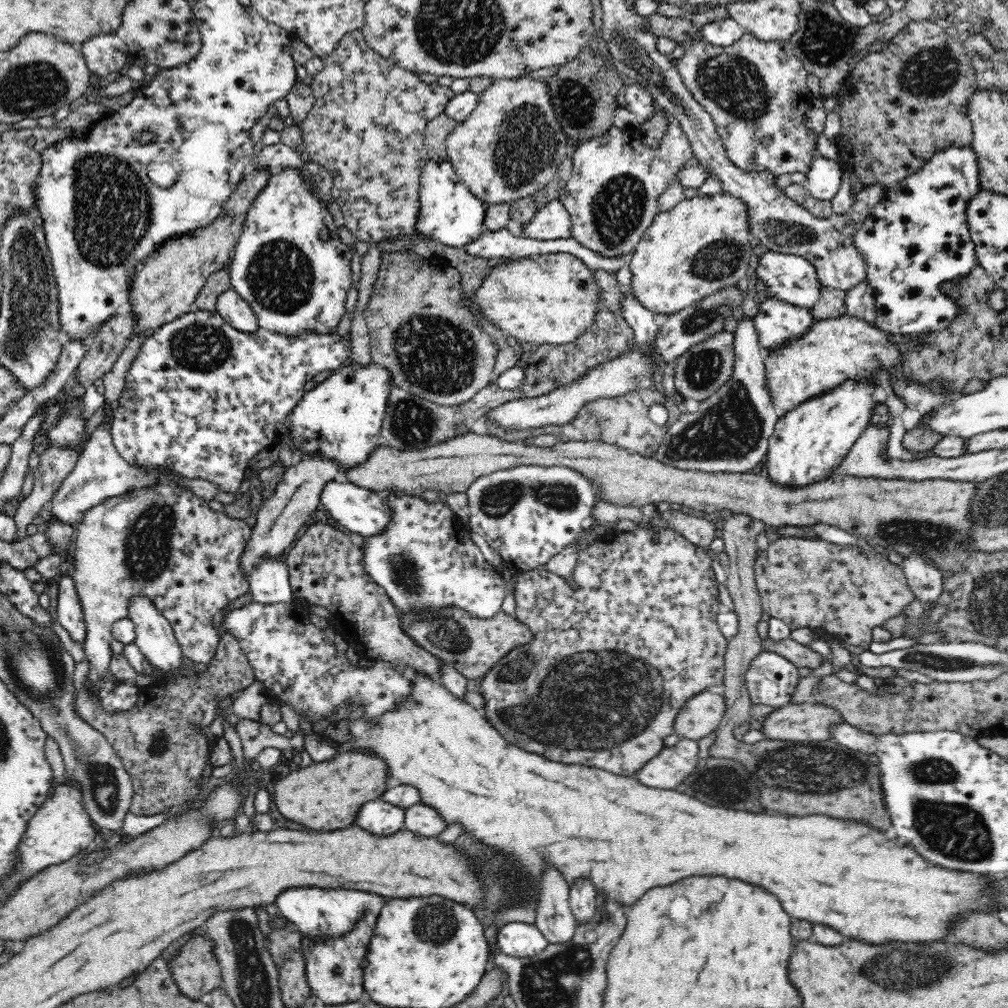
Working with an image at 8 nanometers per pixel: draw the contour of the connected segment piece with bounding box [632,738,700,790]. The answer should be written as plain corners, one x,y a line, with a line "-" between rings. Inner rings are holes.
686,738
680,740
676,745
664,747
656,756
653,756
640,770
632,776
636,777
641,784
650,788
675,789
685,778
688,778
698,764
698,743

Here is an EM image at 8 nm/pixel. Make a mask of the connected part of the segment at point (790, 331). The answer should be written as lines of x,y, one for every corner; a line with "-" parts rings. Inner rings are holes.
758,297
757,301
754,326
761,348
768,351
804,334
814,322
807,308
794,306
776,297

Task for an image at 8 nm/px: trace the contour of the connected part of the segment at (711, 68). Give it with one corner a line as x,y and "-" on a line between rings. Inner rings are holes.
745,32
731,45
719,47
698,37
685,46
683,56
673,63
693,98
712,116
716,133
734,167
746,172
766,171
776,177
810,172
810,164
818,154
817,139
810,136
805,122
815,98
806,86
809,72
795,55
789,40
760,41
752,33

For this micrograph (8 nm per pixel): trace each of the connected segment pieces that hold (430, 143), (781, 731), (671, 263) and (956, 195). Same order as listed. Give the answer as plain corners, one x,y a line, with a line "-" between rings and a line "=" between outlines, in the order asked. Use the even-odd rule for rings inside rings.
445,113
432,119
425,128
425,147
430,157
437,161
448,160
448,137
458,126
457,120
449,118
=
790,704
768,714
760,724
768,739
792,742
818,742
831,738
831,728
841,723
841,714
833,707
815,704
=
721,192
714,195
699,194
681,200
670,210
659,212
639,244
636,244
627,265
632,273
632,284
627,290
648,311
673,315
720,288
744,282
748,272
748,258
753,255
754,244
754,237
748,227
748,209
740,198
=
950,147
936,153
919,172
897,182
892,188
888,188
880,202
871,210
869,216
856,228
856,233
853,235
853,244
866,259
866,281
868,281
868,285
874,288
874,297
876,297
876,320
874,320
873,324
886,333
918,336
925,332
943,329
958,316
959,306
957,306
955,300
949,297
947,287
969,275
971,270
978,266
975,253
976,246
970,240
970,232
966,224
967,202
982,189
980,186
980,175
978,175
978,157
971,147

